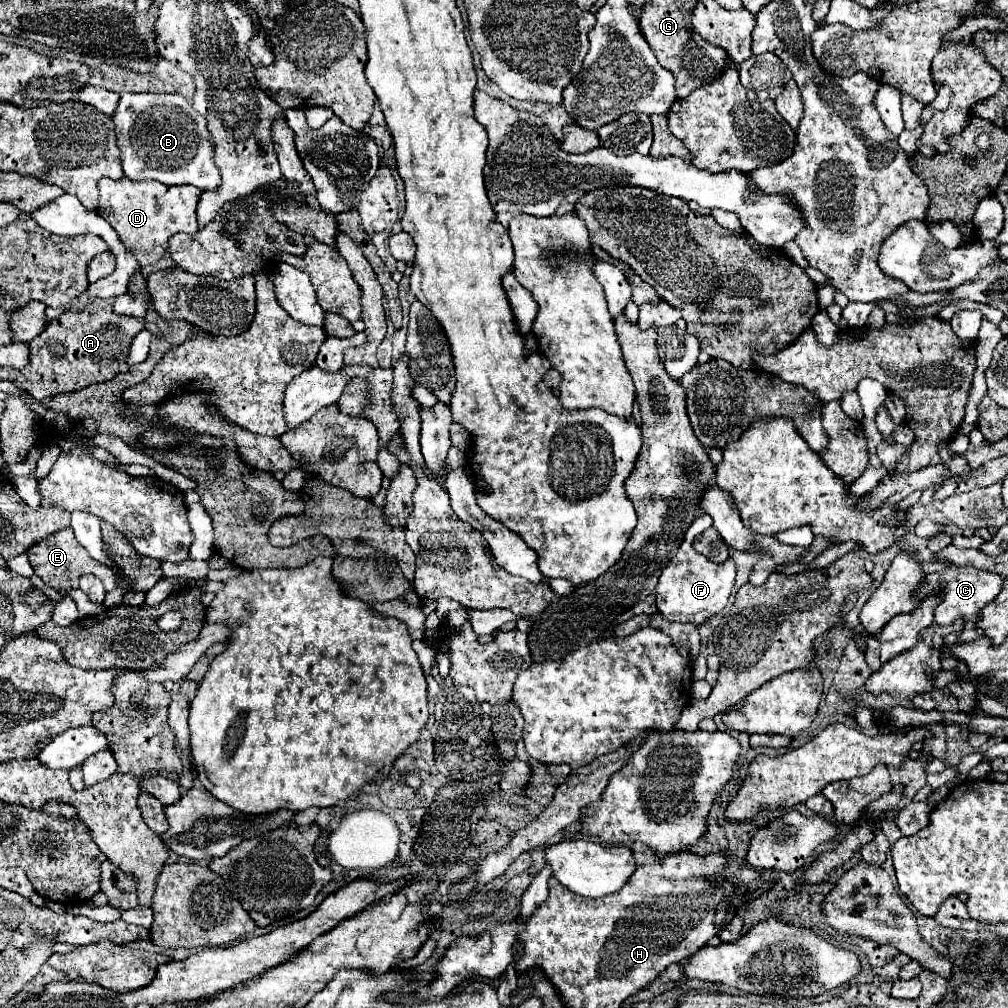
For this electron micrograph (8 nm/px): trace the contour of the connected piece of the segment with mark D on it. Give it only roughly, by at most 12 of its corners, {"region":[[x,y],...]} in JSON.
{"region":[[99,181],[99,213],[141,265],[193,235],[201,189]]}

